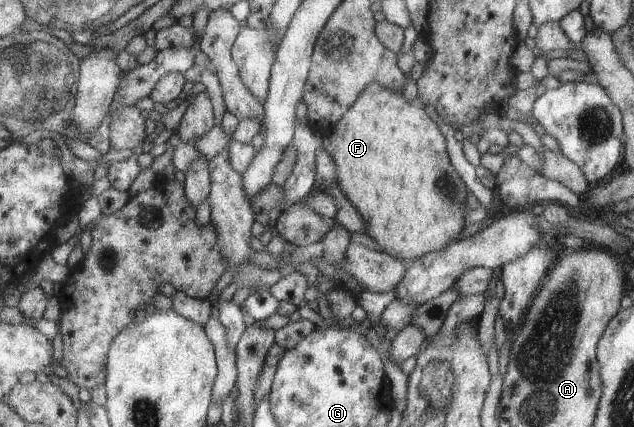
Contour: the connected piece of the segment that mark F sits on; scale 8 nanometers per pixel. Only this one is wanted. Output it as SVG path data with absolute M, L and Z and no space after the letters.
M371 83L357 97L357 101L352 105L350 110L335 125L333 134L329 134L329 138L322 141L321 148L330 153L334 159L334 163L337 165L336 183L343 191L343 194L350 200L350 203L357 209L357 212L363 217L364 223L366 224L365 232L379 246L381 251L407 263L411 263L415 259L421 259L423 255L435 251L442 251L444 248L449 247L451 243L457 242L460 238L459 236L461 236L461 232L463 232L463 228L467 226L464 206L467 194L471 192L468 190L461 176L459 176L459 173L453 168L453 164L451 164L451 158L449 158L447 150L447 137L443 136L437 124L429 118L429 115L419 103L411 103L405 100L401 94L387 90L380 84Z

